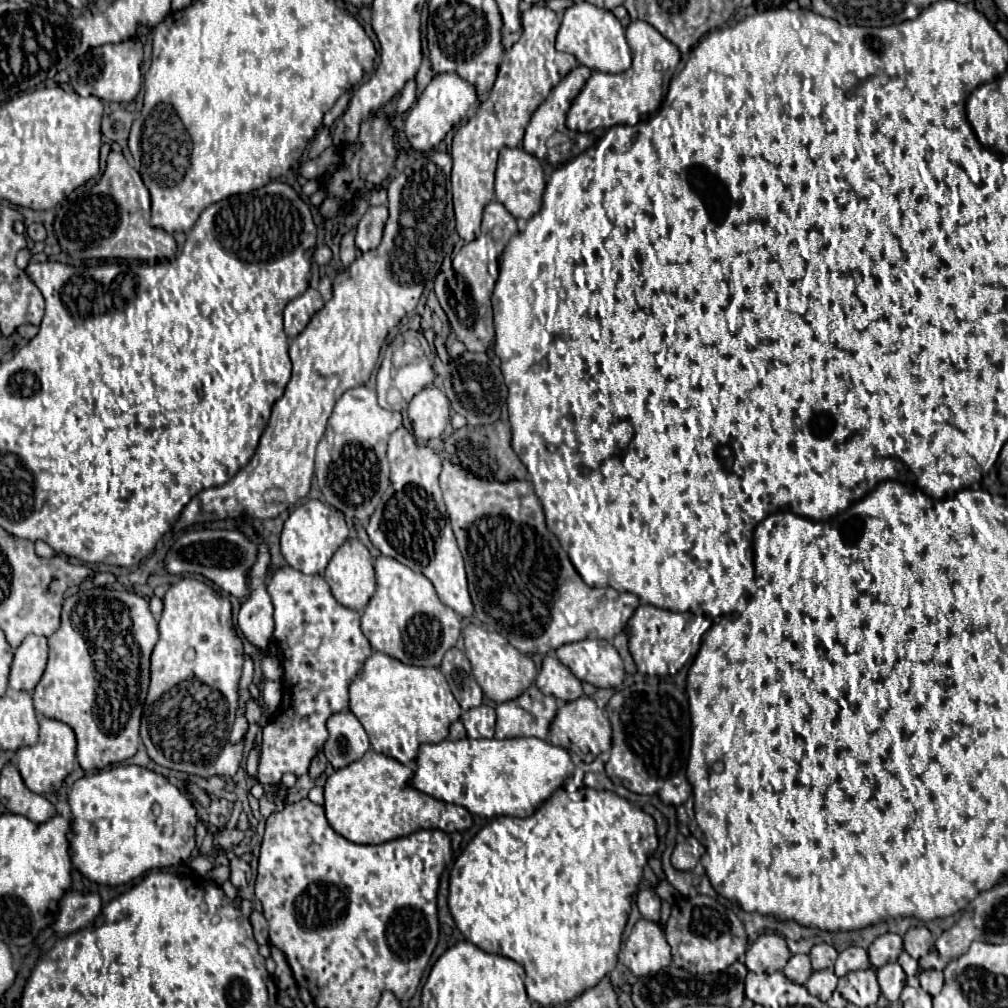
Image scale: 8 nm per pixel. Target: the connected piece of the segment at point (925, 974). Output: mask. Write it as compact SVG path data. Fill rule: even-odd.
M923 970L921 976L921 988L925 992L929 992L931 996L937 996L943 988L943 972L937 972L937 970Z

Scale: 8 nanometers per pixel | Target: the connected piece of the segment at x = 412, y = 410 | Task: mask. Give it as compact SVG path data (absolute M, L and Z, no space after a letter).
M433 384L423 388L409 402L409 420L413 424L413 434L417 440L427 442L443 434L449 422L449 400L447 396Z

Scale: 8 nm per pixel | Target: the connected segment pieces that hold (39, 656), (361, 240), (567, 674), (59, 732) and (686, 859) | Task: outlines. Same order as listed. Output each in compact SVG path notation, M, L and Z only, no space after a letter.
M29 634L21 646L15 650L15 660L11 664L9 686L15 690L33 692L47 666L47 638Z
M369 206L363 218L357 224L357 234L355 234L355 244L361 252L373 250L381 242L383 226L387 222L387 208L385 206Z
M547 656L543 660L543 668L537 676L537 688L543 694L555 696L559 702L573 702L585 696L581 680L577 680L577 676L555 656Z
M41 718L39 720L39 742L33 746L25 746L25 748L17 750L17 768L23 776L25 786L37 794L57 790L63 784L65 776L73 768L76 747L75 734L67 724L63 724L59 720L51 720L51 718Z
M688 836L675 846L671 854L671 864L677 870L693 870L705 851L705 847L695 837Z

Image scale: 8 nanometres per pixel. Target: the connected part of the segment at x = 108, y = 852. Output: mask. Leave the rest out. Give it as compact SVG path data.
M125 764L79 778L69 792L73 814L71 860L91 882L105 886L127 884L157 868L169 868L191 858L195 848L197 810L189 796L163 774Z

